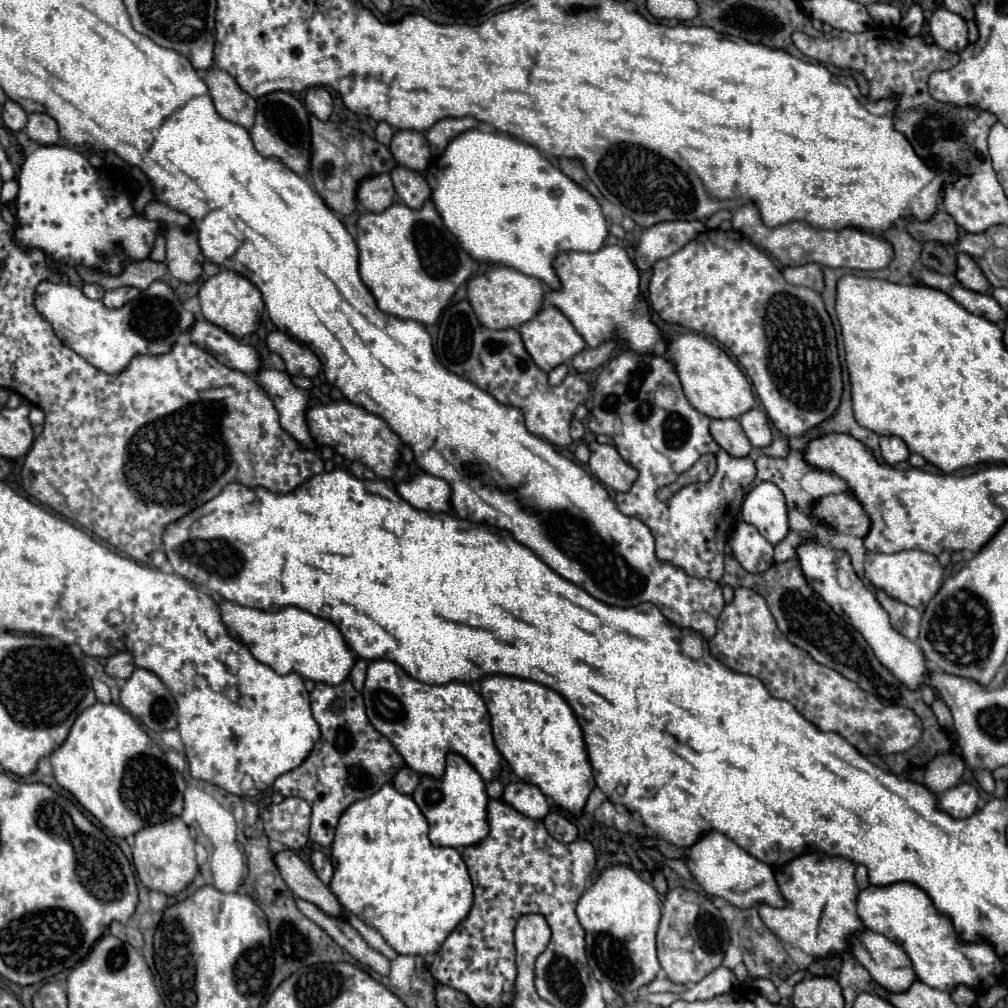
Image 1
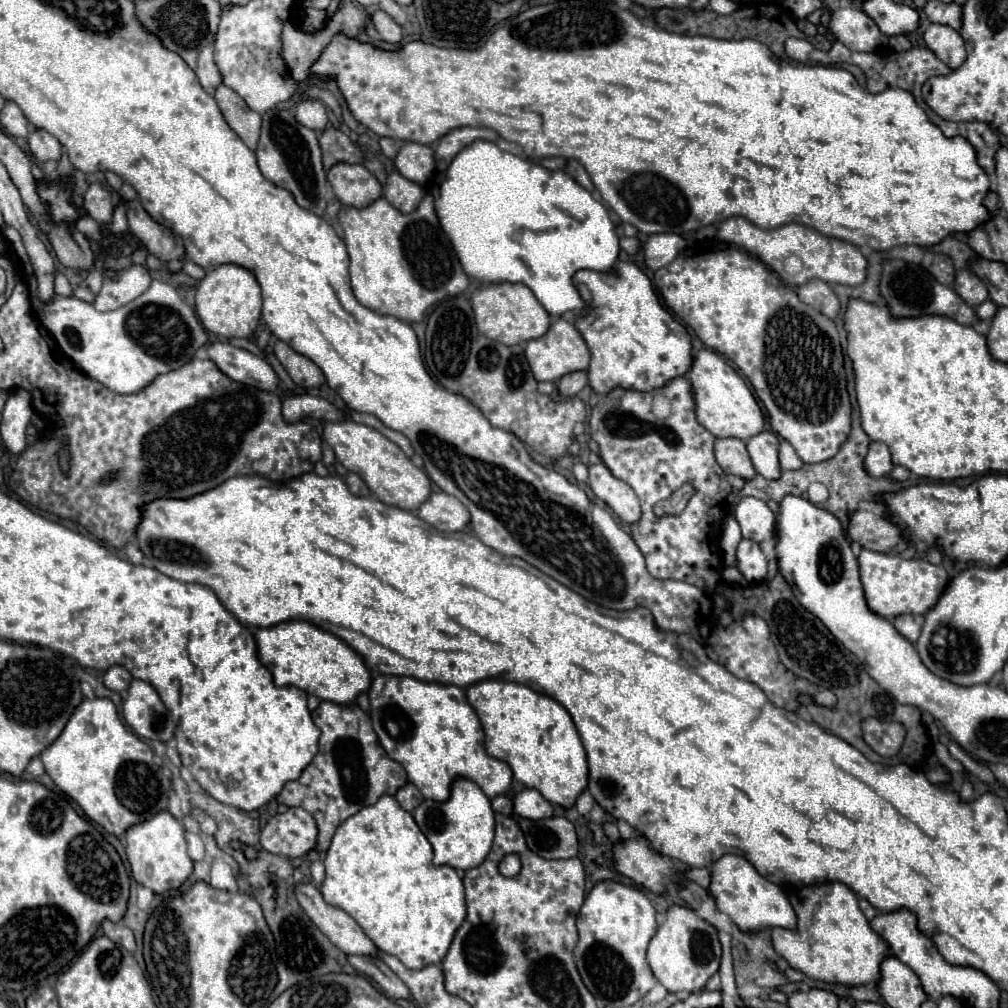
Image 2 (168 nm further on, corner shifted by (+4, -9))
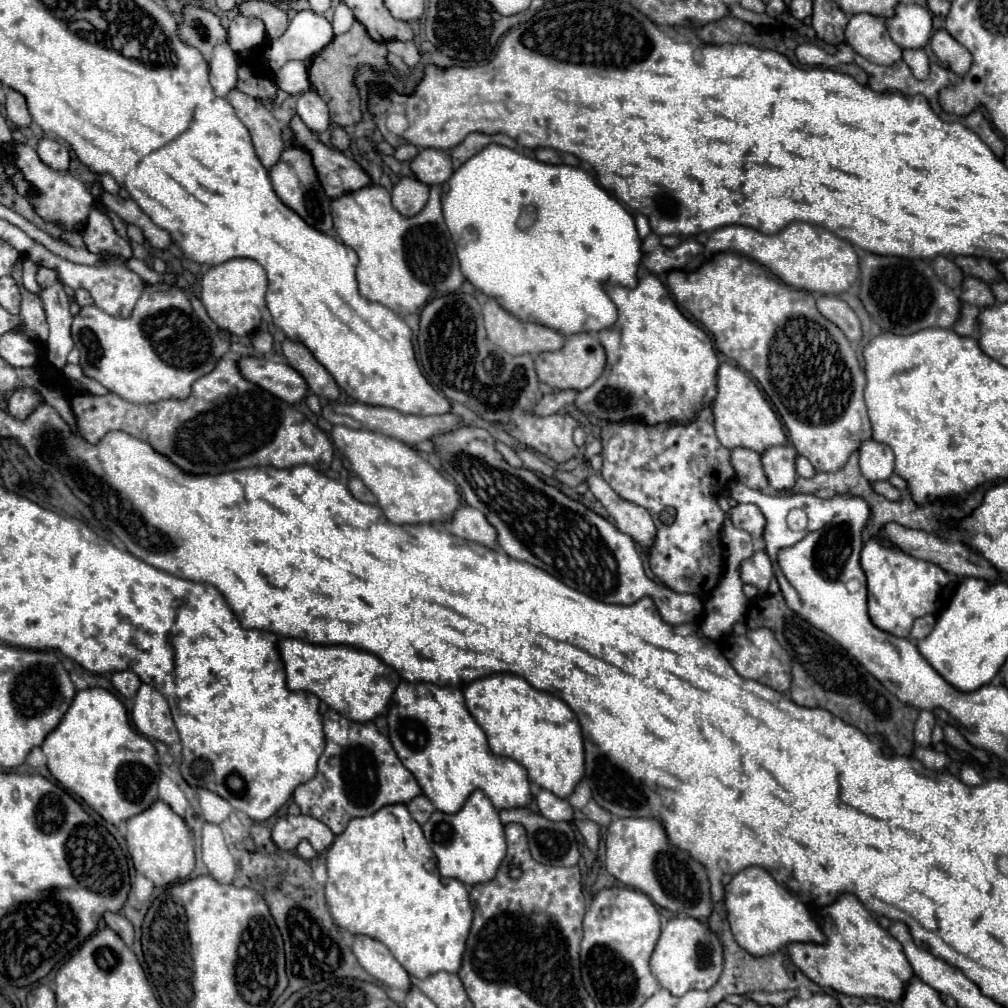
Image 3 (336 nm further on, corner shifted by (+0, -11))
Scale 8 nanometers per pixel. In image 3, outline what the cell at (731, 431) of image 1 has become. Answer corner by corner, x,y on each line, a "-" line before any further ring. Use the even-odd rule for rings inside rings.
734,448
732,450
732,466
736,470
736,476
742,484
748,488
764,490
768,488
768,478
762,470
760,454
750,448

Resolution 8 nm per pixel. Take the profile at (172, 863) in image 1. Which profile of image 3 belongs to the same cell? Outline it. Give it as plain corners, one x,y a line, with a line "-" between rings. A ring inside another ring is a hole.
156,800
152,808
126,820
126,844
134,868
138,874
154,882
154,886
168,886
178,880
186,880
194,870
194,846
186,822
162,800

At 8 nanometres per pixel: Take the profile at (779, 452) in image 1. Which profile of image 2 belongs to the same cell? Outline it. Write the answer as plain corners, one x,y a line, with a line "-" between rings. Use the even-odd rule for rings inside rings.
786,440
780,442
778,460
780,460
780,468
782,468
782,470
798,470
798,468
804,464
804,462
800,460
800,456
796,454
796,450
794,450

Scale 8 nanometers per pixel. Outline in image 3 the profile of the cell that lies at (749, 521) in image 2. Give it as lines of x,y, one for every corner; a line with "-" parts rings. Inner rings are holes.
736,504
734,508
728,510
728,516
736,528
746,530
754,538
762,536
766,520
764,520
760,508
756,508
754,504

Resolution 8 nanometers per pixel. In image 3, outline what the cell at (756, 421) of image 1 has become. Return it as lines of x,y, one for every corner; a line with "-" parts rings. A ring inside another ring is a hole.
772,446
762,454
762,466
768,476
768,482
776,490
790,490
796,482
796,448
788,446

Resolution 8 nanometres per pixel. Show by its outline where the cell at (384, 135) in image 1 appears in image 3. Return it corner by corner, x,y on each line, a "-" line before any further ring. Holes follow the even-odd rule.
402,144
402,146
398,146
396,148
396,152
394,152
394,156
398,158
398,160
412,160
414,156
418,154
418,148
414,146
414,144

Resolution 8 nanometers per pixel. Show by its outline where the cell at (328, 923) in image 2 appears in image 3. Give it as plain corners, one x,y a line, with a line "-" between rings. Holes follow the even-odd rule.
354,936
352,952
356,954
360,966
384,986
398,988
404,992
412,988
408,972
400,966
400,962
390,954
390,950
382,942
372,940
368,936

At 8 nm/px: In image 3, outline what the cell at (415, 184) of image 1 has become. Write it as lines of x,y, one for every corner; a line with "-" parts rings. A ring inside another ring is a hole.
400,178
392,190
392,204
402,216
416,216
428,202
430,186
416,178

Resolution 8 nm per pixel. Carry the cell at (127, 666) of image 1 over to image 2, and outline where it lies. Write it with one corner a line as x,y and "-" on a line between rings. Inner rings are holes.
110,666
104,672
104,686
114,692
124,694
128,690
130,682
132,682
132,674
124,666

